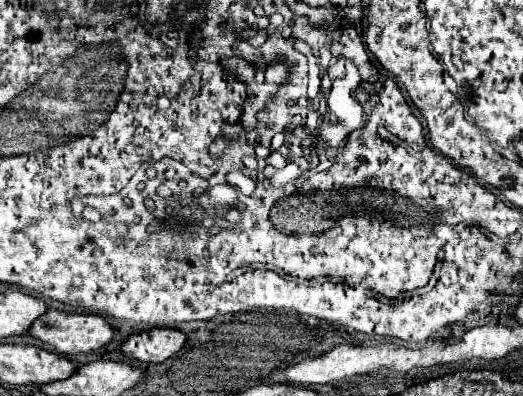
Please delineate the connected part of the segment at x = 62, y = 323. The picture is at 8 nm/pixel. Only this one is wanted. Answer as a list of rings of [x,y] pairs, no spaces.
[[[46,309],[46,315],[40,315],[30,331],[28,331],[32,337],[40,339],[42,343],[48,343],[52,345],[58,353],[62,355],[78,355],[78,353],[86,353],[86,351],[94,351],[94,349],[100,349],[104,347],[114,331],[112,327],[104,321],[104,317],[100,315],[78,315],[78,313],[66,313],[66,311],[58,311],[58,309]]]

